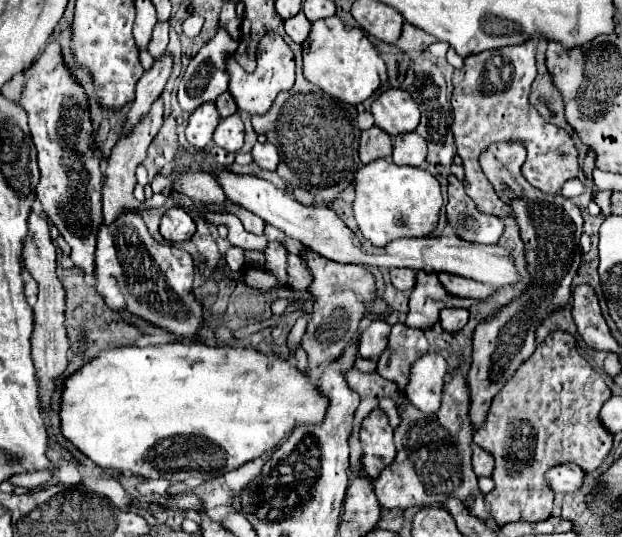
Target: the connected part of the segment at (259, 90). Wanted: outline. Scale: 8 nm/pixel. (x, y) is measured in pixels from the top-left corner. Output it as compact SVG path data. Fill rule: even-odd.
M267 32L259 44L259 58L257 58L257 70L253 74L247 74L233 56L227 58L227 74L229 74L229 92L235 98L237 106L249 114L263 114L267 108L271 108L275 96L283 90L289 90L295 82L295 58L291 48L285 44L285 40L277 32Z

